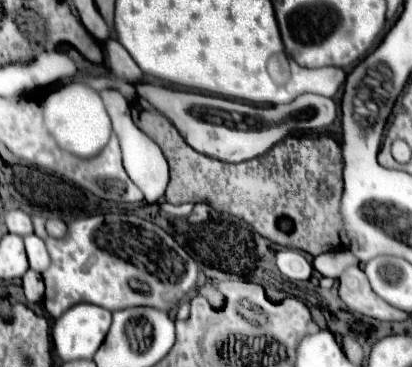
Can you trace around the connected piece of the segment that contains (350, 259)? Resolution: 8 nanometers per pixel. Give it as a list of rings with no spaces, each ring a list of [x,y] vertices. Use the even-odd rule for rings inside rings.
[[[328,251],[318,257],[314,257],[314,269],[322,273],[324,277],[338,277],[344,267],[358,263],[358,259],[352,253],[338,253],[338,251]]]

